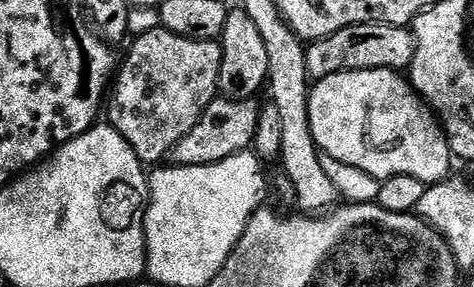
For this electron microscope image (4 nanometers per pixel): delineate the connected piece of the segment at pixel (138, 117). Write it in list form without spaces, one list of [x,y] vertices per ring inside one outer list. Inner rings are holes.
[[[160,28],[145,32],[132,42],[135,43],[127,59],[124,62],[122,59],[118,67],[117,81],[105,114],[111,117],[108,118],[109,125],[131,145],[140,162],[159,164],[186,136],[189,128],[201,120],[205,97],[199,91],[199,77],[203,70],[195,58],[183,62],[185,40],[168,30]]]

